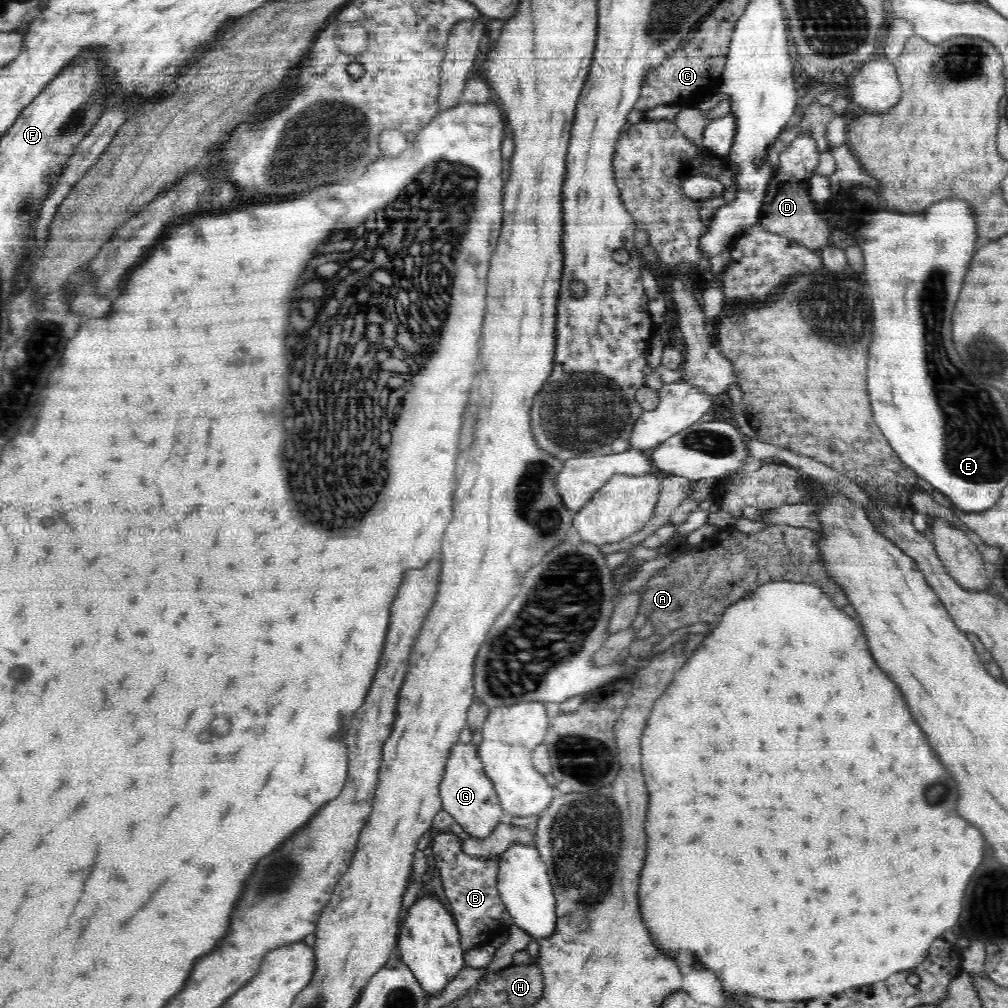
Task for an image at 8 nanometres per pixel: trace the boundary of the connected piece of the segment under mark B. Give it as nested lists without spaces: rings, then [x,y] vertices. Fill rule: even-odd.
[[[451,831],[436,833],[434,858],[440,882],[450,902],[451,914],[460,926],[462,946],[465,952],[475,947],[488,945],[503,931],[507,931],[513,921],[498,894],[498,855],[479,858],[468,856],[461,848],[460,838]]]

